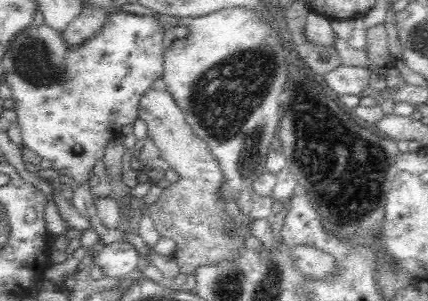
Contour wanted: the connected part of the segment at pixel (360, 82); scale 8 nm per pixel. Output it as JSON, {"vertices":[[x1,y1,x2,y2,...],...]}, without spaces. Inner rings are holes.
{"vertices":[[341,64,337,69,324,75,323,83,332,94,339,95,358,95,362,98,361,91,369,84,370,70,362,67,349,67]]}

